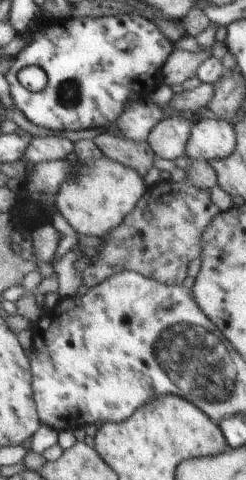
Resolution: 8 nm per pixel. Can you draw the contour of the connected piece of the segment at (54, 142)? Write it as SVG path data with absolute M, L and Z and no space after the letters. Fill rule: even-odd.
M46 134L46 136L33 136L26 147L24 157L30 164L37 165L41 162L58 161L74 156L74 143L58 136L58 134Z

